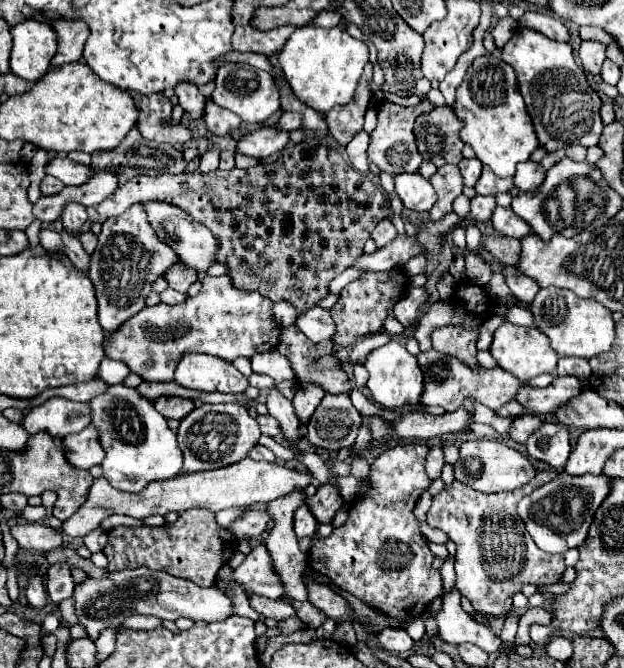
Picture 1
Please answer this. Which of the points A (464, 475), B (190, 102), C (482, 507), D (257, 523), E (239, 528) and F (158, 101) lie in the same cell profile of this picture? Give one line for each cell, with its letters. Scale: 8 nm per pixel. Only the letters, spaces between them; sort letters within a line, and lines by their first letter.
A
B
C
D E
F

